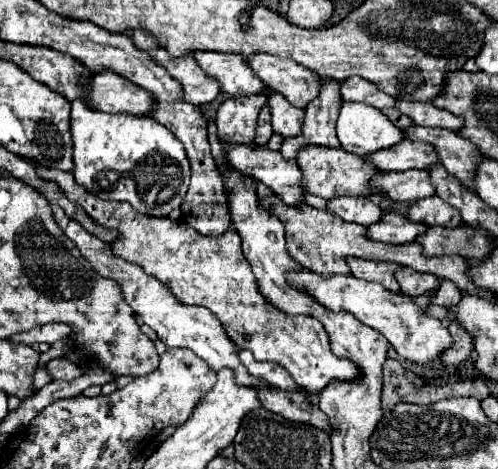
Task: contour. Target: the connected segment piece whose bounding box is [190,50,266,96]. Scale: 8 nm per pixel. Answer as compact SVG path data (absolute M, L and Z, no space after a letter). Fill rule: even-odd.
M194 50L190 54L204 68L208 76L218 80L222 90L228 92L230 96L258 94L266 88L262 80L258 80L258 76L250 72L244 56L226 52L204 52L204 50Z

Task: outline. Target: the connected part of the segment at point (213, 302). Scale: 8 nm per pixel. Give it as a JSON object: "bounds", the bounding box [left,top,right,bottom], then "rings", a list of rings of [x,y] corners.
{"bounds":[32,162,358,394],"rings":[[[32,162],[38,176],[54,180],[70,198],[78,202],[86,214],[100,226],[116,230],[118,238],[110,244],[112,252],[128,262],[136,262],[150,276],[164,282],[182,304],[196,304],[208,308],[222,322],[226,334],[238,348],[246,348],[256,360],[270,360],[286,368],[292,378],[308,390],[308,394],[320,394],[320,390],[332,380],[352,380],[358,376],[358,368],[350,360],[336,358],[330,352],[328,332],[320,320],[312,316],[288,316],[278,312],[260,294],[258,282],[250,270],[248,260],[242,256],[240,236],[234,228],[228,228],[222,236],[202,236],[182,220],[144,216],[134,212],[128,202],[102,200],[86,188],[78,186],[72,172],[58,168],[44,168]]]}

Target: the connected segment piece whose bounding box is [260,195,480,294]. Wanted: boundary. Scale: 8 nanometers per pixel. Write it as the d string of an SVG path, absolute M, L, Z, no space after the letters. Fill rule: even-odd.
M270 196L270 198L262 198L260 206L266 210L276 208L276 216L284 222L286 226L286 248L288 254L302 266L306 268L314 268L316 272L322 274L348 274L348 266L346 266L346 258L348 256L358 256L358 258L366 258L366 260L386 260L386 262L402 262L404 266L410 266L418 272L430 272L438 278L448 278L452 280L462 292L468 294L478 294L480 290L468 280L466 276L466 268L468 262L462 256L432 256L426 258L422 254L422 246L418 242L410 242L410 244L384 244L384 242L370 242L366 238L366 228L360 224L350 224L344 222L342 218L324 212L324 210L316 210L316 208L308 208L306 204L296 204L296 206L285 206L279 196Z

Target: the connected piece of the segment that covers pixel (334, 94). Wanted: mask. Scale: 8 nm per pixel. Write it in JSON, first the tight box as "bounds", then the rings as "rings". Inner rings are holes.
{"bounds":[282,78,340,158],"rings":[[[320,78],[320,94],[308,102],[304,108],[306,118],[302,124],[302,132],[292,138],[284,138],[282,142],[282,156],[294,158],[294,152],[302,144],[322,144],[328,148],[338,148],[336,136],[336,120],[340,110],[340,82],[330,78]]]}

